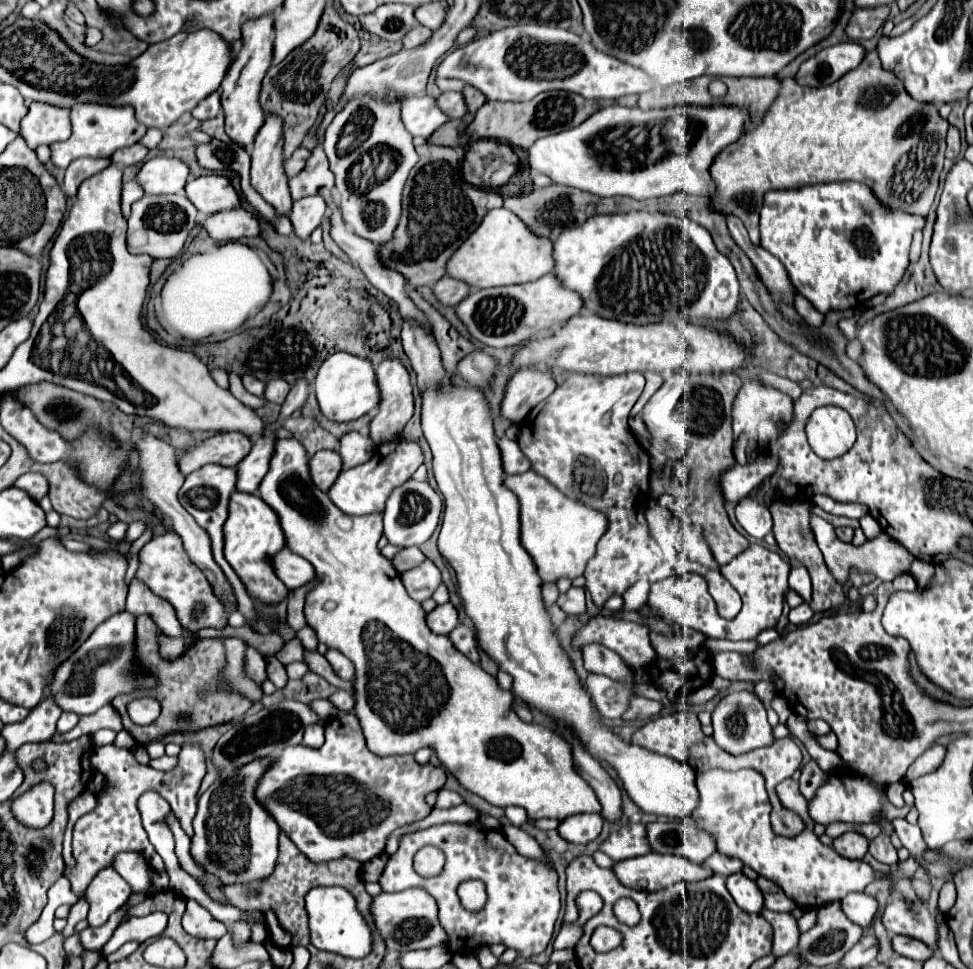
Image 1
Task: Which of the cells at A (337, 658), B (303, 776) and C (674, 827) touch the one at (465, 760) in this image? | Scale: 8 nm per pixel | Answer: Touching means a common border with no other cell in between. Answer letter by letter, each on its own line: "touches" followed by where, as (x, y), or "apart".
A: touches (347, 658)
B: touches (366, 742)
C: apart

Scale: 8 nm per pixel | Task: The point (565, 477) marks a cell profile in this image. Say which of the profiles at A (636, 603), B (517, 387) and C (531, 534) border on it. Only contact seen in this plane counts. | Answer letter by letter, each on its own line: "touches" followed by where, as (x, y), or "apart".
A: touches (632, 586)
B: touches (537, 405)
C: touches (581, 504)

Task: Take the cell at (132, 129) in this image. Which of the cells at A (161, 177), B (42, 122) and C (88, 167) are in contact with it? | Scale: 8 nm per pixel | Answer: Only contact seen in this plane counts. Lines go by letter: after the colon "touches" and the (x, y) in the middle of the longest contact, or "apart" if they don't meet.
A: apart
B: touches (70, 132)
C: touches (86, 156)

